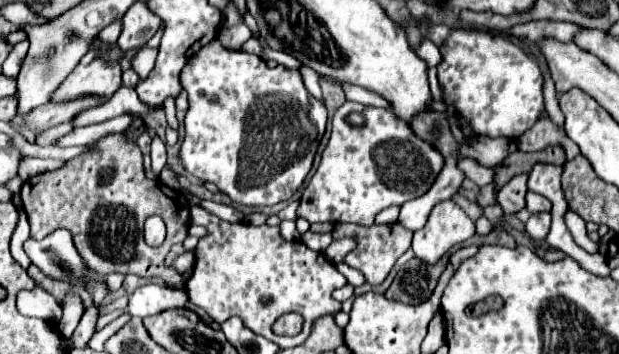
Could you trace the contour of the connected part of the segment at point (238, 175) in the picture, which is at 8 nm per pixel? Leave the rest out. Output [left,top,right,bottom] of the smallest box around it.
[180,39,326,207]

